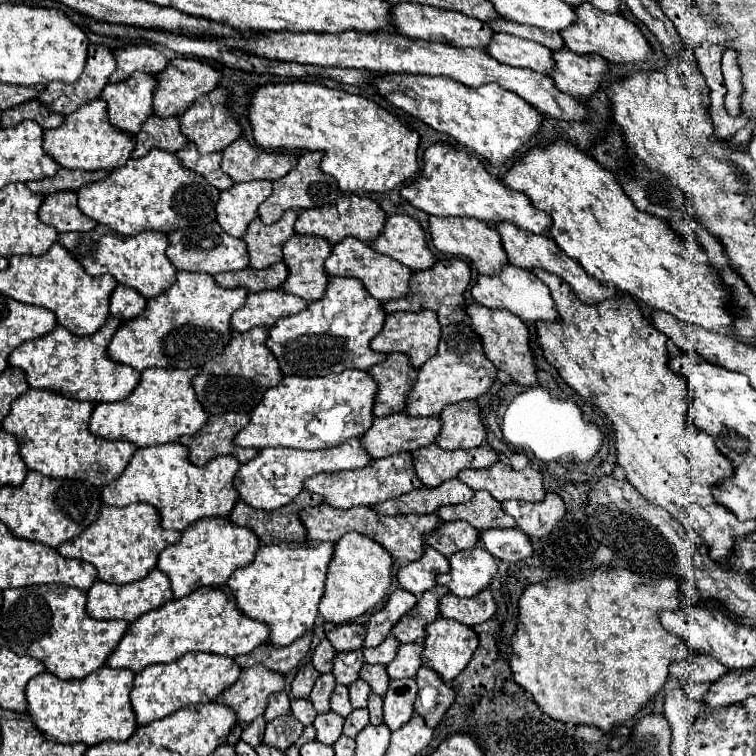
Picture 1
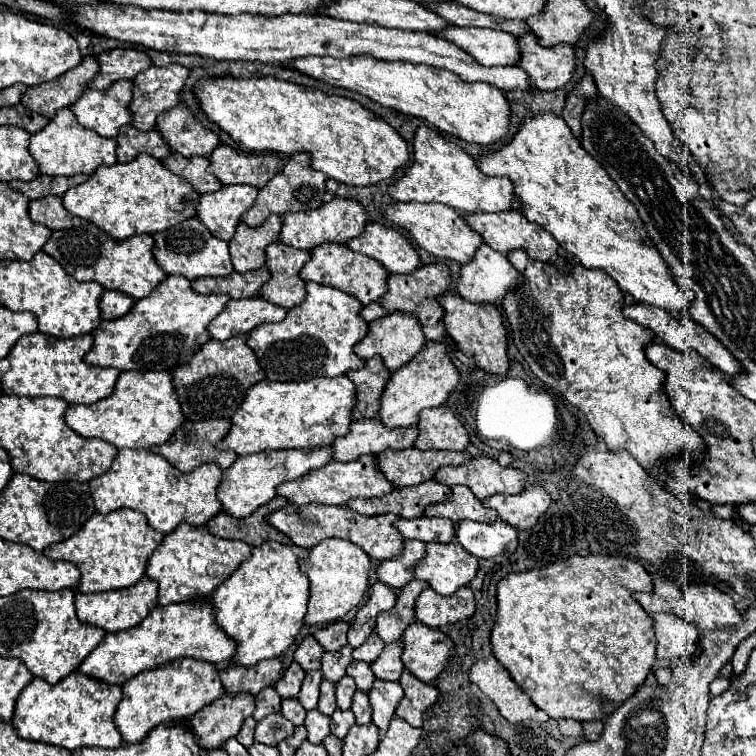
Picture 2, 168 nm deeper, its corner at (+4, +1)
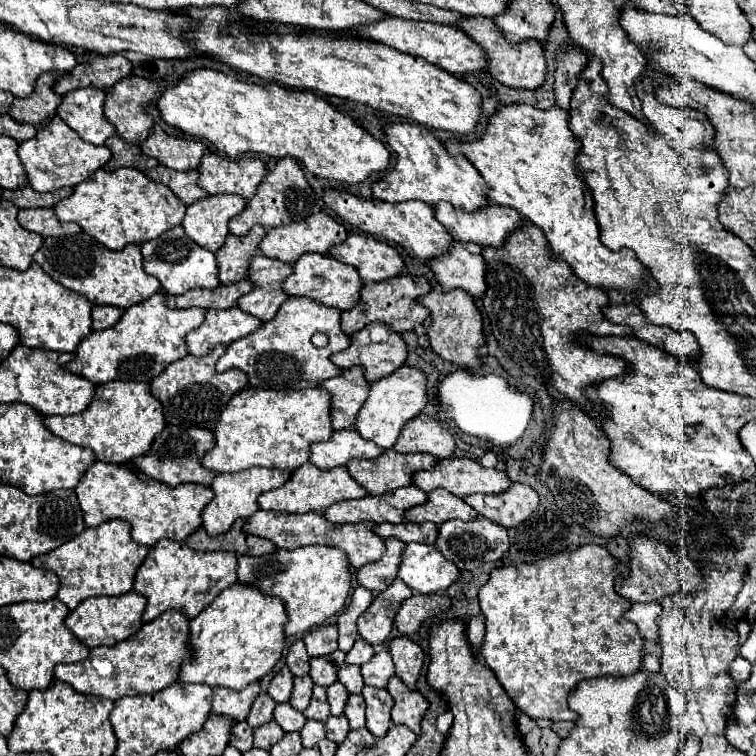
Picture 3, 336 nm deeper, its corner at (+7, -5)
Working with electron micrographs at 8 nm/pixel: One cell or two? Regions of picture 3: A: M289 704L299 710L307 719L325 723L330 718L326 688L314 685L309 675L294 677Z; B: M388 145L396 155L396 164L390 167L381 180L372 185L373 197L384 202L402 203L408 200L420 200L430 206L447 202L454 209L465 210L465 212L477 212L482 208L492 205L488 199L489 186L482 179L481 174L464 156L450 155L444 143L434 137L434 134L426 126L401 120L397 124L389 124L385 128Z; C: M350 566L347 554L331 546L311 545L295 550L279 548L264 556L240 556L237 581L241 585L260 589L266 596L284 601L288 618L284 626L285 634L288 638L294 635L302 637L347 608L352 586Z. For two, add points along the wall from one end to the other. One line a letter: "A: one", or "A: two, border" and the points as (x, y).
A: two, border (315, 685), (312, 688), (310, 701), (303, 710), (303, 713)
B: one
C: one

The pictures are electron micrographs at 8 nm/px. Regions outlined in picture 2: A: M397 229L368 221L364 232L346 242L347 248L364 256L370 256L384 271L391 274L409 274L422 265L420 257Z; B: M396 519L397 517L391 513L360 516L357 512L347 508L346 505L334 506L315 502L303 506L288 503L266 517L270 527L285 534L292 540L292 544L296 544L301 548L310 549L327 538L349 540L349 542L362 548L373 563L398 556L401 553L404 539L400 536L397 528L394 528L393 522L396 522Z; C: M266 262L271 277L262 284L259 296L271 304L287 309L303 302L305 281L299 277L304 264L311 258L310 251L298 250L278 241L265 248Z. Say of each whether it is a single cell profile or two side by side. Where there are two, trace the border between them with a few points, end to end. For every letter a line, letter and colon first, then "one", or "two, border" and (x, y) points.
A: one
B: one
C: one

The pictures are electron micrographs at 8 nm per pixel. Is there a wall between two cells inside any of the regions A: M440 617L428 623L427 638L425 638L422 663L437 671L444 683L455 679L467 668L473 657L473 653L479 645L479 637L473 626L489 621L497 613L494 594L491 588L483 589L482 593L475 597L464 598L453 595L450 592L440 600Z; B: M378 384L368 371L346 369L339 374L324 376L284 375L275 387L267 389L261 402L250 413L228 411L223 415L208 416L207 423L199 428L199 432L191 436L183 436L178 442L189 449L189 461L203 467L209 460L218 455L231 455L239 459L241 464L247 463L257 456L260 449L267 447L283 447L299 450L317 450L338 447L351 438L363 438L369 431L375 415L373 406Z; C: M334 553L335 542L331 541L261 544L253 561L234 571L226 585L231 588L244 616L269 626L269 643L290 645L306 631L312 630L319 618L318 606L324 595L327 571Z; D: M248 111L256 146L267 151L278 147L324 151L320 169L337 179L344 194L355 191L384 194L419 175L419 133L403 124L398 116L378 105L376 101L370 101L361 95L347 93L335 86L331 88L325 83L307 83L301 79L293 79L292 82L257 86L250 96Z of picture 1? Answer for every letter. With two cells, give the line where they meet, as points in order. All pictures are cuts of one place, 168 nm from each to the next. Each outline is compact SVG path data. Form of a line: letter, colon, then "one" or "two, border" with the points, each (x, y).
A: two, border (440, 617), (458, 620), (471, 628)
B: two, border (251, 414), (248, 423), (234, 437), (234, 441), (240, 446), (253, 446), (259, 449)
C: one
D: one

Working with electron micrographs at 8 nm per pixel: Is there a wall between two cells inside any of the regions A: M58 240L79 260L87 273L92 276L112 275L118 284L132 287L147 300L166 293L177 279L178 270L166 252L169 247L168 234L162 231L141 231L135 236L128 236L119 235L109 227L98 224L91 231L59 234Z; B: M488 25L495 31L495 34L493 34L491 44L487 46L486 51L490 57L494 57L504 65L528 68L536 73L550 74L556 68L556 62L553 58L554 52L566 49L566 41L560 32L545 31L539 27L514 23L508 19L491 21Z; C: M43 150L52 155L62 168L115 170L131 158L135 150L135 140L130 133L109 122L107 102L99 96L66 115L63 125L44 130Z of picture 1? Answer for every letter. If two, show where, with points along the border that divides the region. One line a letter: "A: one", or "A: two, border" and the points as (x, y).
A: one
B: two, border (495, 32), (508, 32), (527, 38), (543, 44), (554, 51)
C: one

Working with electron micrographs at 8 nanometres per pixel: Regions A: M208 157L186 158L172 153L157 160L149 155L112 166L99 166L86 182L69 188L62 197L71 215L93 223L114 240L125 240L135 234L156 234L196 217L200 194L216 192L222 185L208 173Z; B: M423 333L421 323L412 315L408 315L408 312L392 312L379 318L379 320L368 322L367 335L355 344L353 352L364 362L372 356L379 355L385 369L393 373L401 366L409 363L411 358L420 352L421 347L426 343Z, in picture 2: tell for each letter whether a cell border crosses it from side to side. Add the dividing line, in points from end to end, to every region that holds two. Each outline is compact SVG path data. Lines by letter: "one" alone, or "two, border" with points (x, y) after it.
A: two, border (161, 161), (165, 167), (182, 177), (199, 194)
B: one

